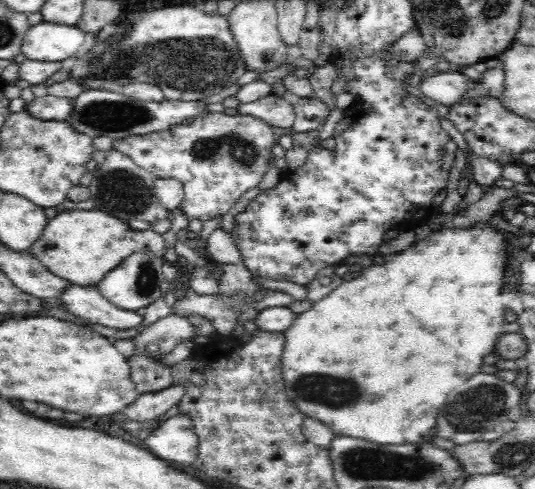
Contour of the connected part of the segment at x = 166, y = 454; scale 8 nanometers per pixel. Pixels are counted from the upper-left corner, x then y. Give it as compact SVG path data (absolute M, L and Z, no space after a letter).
M176 414L154 430L146 439L146 447L160 459L192 465L197 461L199 445L192 421L184 414Z

